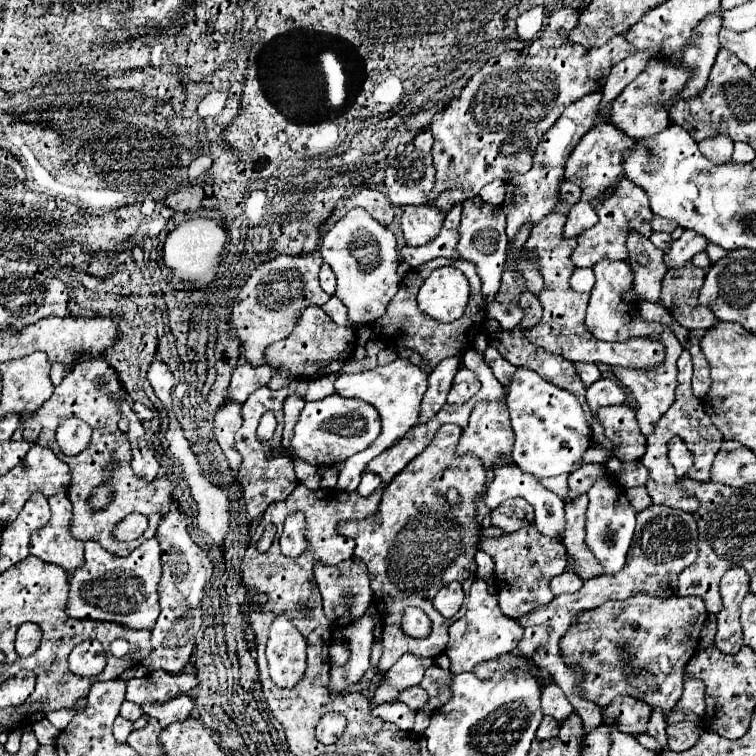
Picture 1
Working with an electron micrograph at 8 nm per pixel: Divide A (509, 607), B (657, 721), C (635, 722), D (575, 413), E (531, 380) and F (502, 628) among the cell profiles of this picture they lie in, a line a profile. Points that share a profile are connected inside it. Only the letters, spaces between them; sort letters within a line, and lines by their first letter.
A
B
C
D E
F

